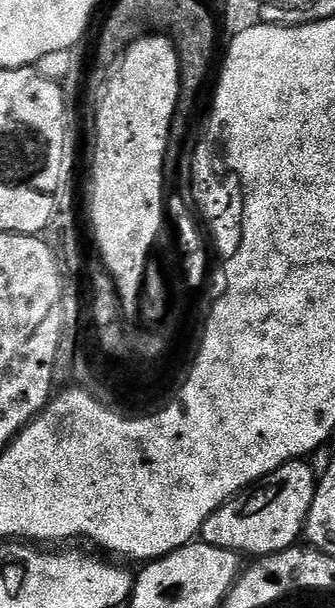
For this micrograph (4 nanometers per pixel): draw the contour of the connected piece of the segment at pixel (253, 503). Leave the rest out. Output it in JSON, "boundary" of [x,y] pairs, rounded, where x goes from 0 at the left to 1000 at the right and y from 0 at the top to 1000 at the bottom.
{"boundary":[[[910,757],[860,760],[821,770],[821,776],[752,803],[669,826],[600,865],[597,890],[642,901],[699,905],[722,914],[830,911],[890,896],[940,822],[949,791]]]}

